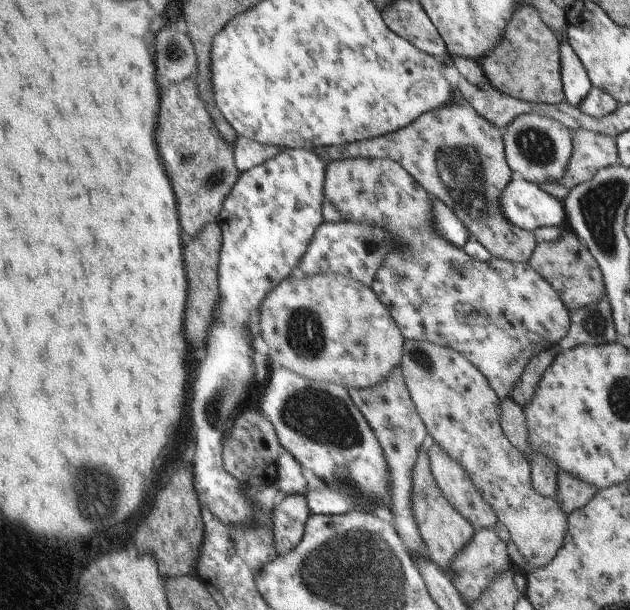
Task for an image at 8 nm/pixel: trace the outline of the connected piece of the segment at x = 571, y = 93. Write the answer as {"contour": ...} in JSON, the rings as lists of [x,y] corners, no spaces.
{"contour":[[[558,36],[558,40],[561,83],[565,100],[579,108],[583,98],[593,86],[577,52],[570,46],[566,38]]]}

